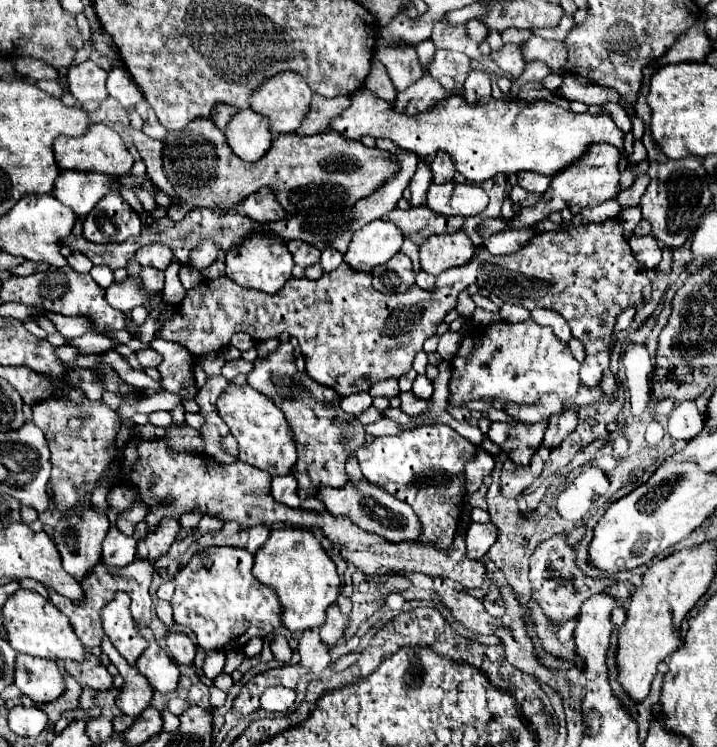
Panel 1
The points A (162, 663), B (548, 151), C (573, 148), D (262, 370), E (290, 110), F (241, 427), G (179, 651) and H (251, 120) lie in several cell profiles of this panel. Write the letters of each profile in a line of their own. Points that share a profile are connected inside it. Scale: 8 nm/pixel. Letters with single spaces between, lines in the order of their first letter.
A
B C
D
E
F
G
H

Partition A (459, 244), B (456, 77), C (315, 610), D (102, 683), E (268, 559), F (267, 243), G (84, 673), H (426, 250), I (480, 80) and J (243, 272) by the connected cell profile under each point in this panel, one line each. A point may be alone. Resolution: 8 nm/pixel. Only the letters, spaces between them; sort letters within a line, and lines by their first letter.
A H
B
C E
D G
F J
I

